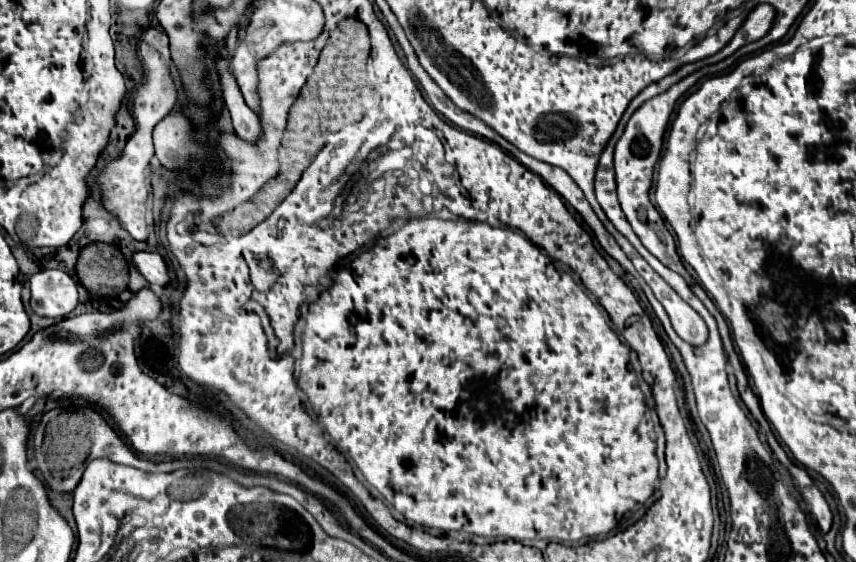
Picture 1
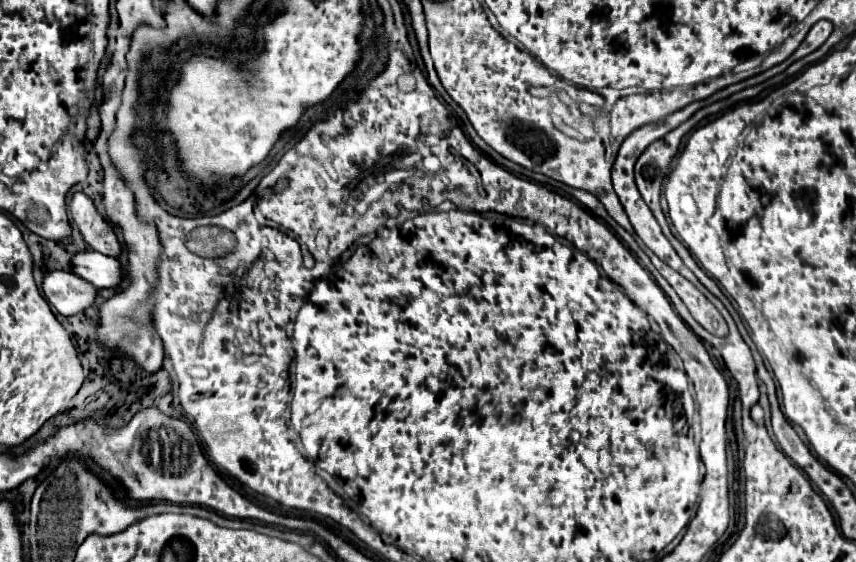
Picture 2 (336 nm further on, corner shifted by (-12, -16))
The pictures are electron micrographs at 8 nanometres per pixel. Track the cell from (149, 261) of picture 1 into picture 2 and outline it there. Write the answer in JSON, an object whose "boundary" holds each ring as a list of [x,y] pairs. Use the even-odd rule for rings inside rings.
{"boundary":[[[95,250],[75,252],[71,260],[71,272],[95,288],[115,288],[121,282],[119,262]]]}

